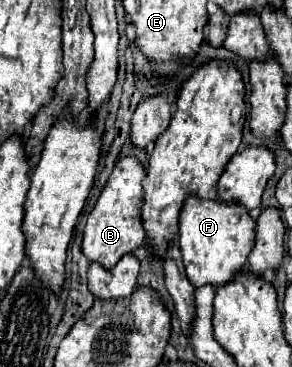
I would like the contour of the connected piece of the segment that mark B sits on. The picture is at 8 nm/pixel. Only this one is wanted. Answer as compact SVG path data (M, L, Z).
M122 158L116 162L116 168L112 172L112 176L108 178L104 190L100 192L96 206L92 208L92 212L88 214L86 226L84 226L84 240L82 240L82 252L90 262L98 262L104 268L114 268L116 262L124 256L130 254L134 248L144 244L144 230L142 230L142 218L140 218L140 208L142 208L142 196L144 196L144 188L142 188L142 180L146 176L146 170L142 168L138 158Z

